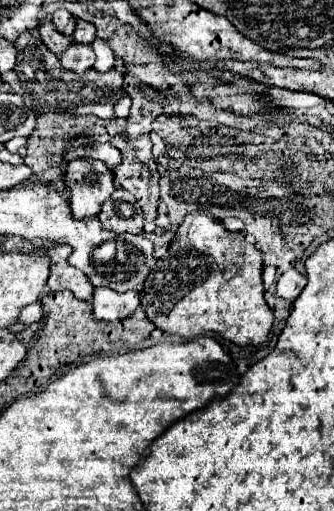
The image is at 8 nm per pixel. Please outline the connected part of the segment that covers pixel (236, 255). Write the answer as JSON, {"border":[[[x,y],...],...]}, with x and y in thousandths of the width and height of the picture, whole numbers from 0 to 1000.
{"border":[[[629,417],[563,421],[527,452],[497,499],[467,511],[467,523],[437,542],[419,573],[437,620],[485,648],[569,663],[587,656],[653,652],[701,675],[778,675],[802,663],[820,620],[790,585],[784,558],[784,491],[731,468],[731,456],[683,452]]]}

